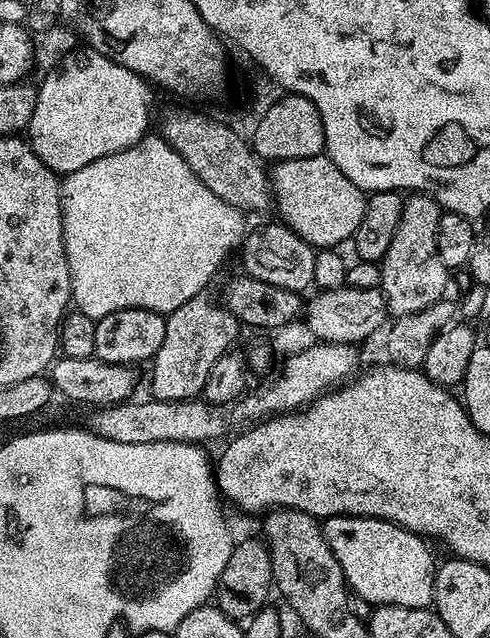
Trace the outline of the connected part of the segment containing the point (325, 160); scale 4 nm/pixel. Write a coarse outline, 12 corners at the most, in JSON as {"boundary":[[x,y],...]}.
{"boundary":[[330,158],[275,162],[281,221],[308,245],[338,248],[367,195]]}

